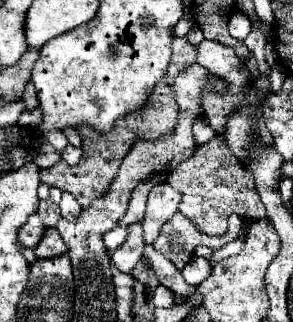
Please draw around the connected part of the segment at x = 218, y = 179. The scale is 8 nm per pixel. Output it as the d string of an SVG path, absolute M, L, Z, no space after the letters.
M217 135L205 145L201 145L193 153L193 157L177 165L177 169L167 175L167 183L183 195L179 211L185 217L189 217L197 225L197 229L203 231L205 235L225 235L227 219L233 213L241 217L267 219L265 205L261 203L259 193L255 189L253 173L239 161L235 161L227 143Z

